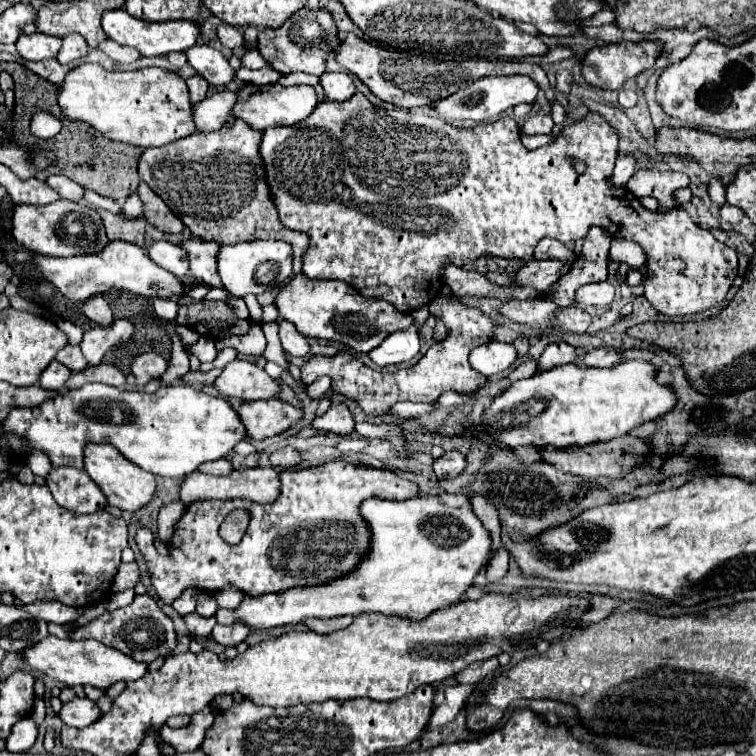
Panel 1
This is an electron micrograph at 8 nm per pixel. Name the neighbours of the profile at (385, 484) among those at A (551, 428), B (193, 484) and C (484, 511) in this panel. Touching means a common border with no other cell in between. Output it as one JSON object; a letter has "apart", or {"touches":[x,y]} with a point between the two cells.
{"A":"apart","B":{"touches":[241,497]},"C":"apart"}

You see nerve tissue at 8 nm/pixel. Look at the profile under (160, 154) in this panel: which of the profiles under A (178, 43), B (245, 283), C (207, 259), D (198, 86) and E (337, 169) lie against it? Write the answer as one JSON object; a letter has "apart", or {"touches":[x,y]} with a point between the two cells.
{"A":"apart","B":{"touches":[268,239]},"C":{"touches":[207,240]},"D":"apart","E":{"touches":[276,208]}}

